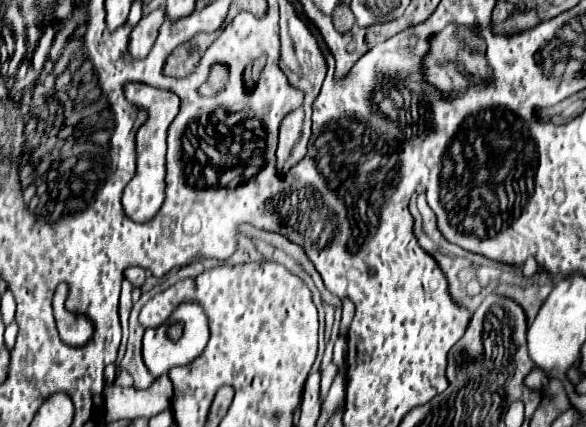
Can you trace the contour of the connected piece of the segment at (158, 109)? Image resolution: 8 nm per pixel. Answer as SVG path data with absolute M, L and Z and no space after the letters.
M127 83L125 97L147 111L147 119L137 133L137 171L135 177L127 183L123 191L123 209L125 213L139 223L149 221L161 207L165 199L165 129L169 127L171 119L177 115L179 97L167 89L157 89L147 83Z

